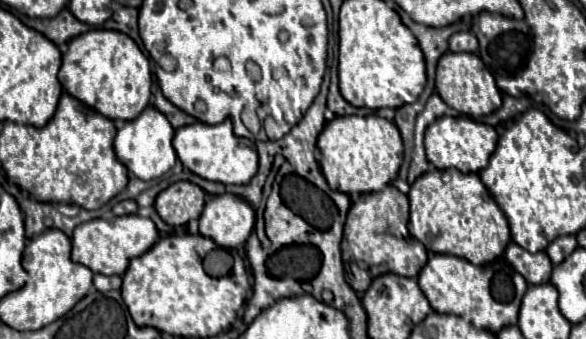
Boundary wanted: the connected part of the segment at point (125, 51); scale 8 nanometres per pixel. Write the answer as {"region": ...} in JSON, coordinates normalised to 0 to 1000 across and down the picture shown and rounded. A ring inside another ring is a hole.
{"region":[[[157,86],[126,109],[106,168],[99,233],[109,268],[188,351],[222,357],[222,345],[232,345],[242,322],[249,322],[249,310],[256,310],[256,180],[239,150],[232,121],[205,91]]]}

